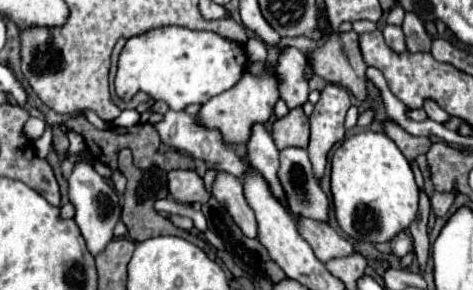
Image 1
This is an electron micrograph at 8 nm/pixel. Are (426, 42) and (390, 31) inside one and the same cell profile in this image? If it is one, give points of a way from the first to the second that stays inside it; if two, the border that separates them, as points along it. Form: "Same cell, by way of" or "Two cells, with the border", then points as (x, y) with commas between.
Two cells, with the border (401, 27), (403, 29), (404, 35), (406, 36), (407, 50)

